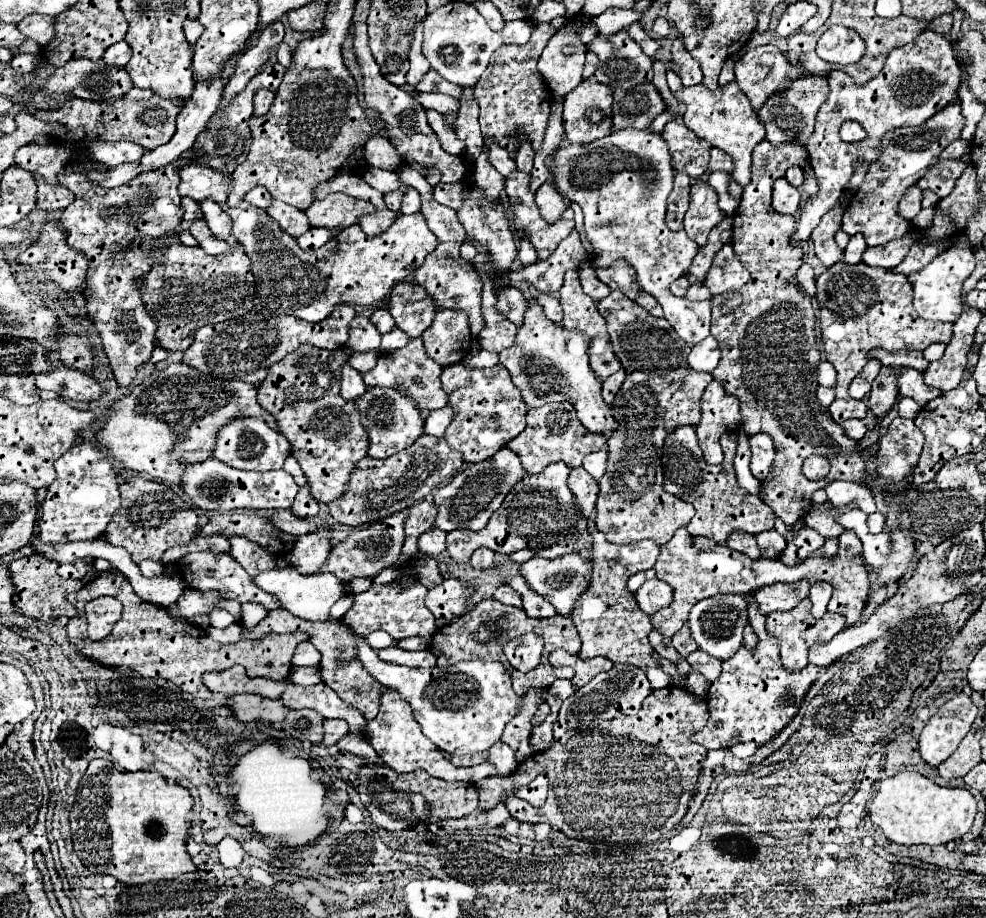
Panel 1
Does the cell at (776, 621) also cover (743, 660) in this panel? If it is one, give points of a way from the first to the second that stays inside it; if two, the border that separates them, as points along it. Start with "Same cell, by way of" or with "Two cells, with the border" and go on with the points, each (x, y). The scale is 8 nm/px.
Two cells, with the border (766, 615), (766, 631), (778, 640), (783, 666), (790, 671), (799, 671), (810, 663)

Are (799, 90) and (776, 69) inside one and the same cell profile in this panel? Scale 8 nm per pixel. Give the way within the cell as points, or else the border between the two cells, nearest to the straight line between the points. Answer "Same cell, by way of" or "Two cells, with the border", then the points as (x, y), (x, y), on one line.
Two cells, with the border (758, 113), (772, 95), (778, 94), (784, 87), (795, 80), (808, 78), (808, 75)

